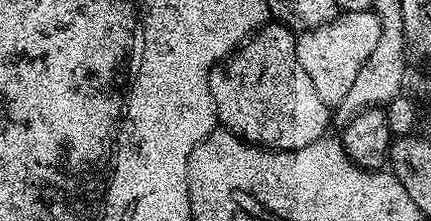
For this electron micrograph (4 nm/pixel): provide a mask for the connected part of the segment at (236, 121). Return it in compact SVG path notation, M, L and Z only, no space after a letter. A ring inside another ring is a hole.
M277 23L263 25L233 56L215 65L210 73L210 90L212 91L212 99L218 112L221 128L230 130L231 133L235 133L242 140L249 141L251 145L261 145L264 149L299 149L300 147L308 147L308 143L316 143L316 139L327 136L329 129L326 128L331 128L332 125L331 106L326 105L324 99L320 99L320 95L316 95L316 86L313 85L312 79L308 79L308 71L304 71L304 67L300 67L300 59L296 59L295 30L288 29L285 25Z

